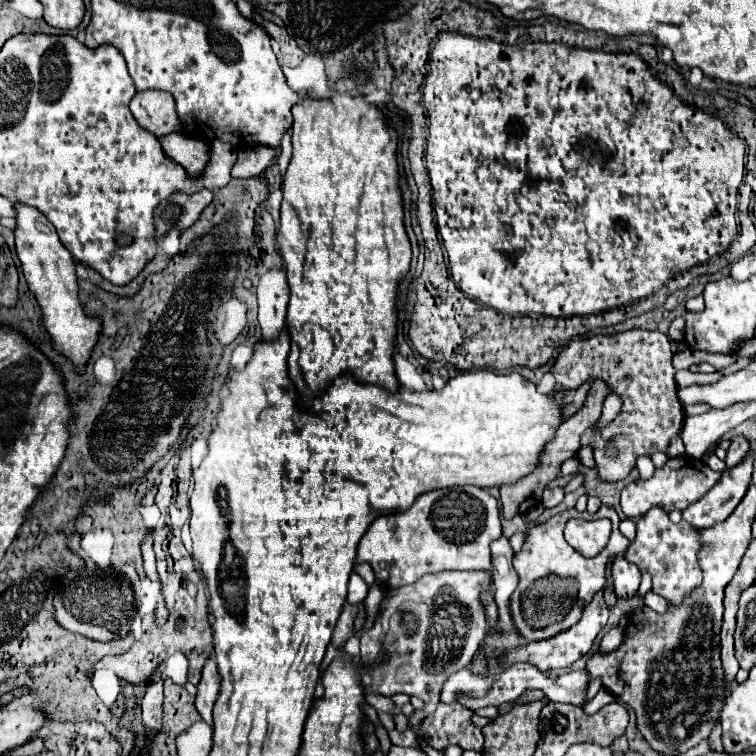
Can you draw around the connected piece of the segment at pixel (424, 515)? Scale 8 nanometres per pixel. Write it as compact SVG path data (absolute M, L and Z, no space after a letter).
M476 486L440 488L420 494L404 512L376 518L358 544L356 563L370 564L378 582L398 588L430 572L490 570L490 544L500 536L500 510L494 496Z

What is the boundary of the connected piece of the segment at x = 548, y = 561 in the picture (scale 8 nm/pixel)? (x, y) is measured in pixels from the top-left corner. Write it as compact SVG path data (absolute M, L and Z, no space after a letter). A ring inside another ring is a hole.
M602 506L594 516L580 514L574 508L556 514L544 524L536 524L526 532L526 540L522 550L514 556L514 568L520 576L520 584L510 598L512 618L516 620L516 628L526 642L546 640L564 628L570 628L580 620L580 608L592 600L592 596L604 588L604 566L610 556L626 552L630 540L618 530L620 518L614 508ZM570 518L610 518L612 520L612 536L608 546L594 558L584 558L564 540L564 524ZM550 576L558 578L572 578L574 582L550 582Z

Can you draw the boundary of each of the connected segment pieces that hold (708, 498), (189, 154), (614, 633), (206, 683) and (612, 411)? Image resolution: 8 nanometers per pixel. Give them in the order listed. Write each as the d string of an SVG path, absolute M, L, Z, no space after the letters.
M748 456L748 460L744 460L744 464L740 464L738 468L726 470L720 482L708 494L704 494L698 502L682 512L682 518L696 528L710 528L718 522L724 522L746 494L750 476L752 456Z
M172 132L168 136L162 136L160 144L165 154L178 164L182 164L188 170L188 174L196 176L198 172L204 170L204 164L208 162L210 146L204 144L202 140L194 140L180 132Z
M614 628L614 630L610 630L610 632L602 638L602 642L600 642L600 652L610 654L610 652L618 650L620 644L622 644L622 632L620 632L618 628Z
M210 656L202 668L202 676L198 682L198 694L196 694L196 710L200 712L202 720L212 724L212 706L220 692L220 674L216 668L214 656Z
M616 392L608 394L604 408L602 408L602 416L596 422L596 430L604 430L608 424L612 424L620 412L622 412L622 396Z

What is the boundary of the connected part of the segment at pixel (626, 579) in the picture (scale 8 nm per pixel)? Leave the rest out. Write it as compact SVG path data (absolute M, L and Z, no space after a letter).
M618 556L612 564L612 574L614 574L614 590L618 598L630 600L638 586L640 586L640 570L636 564L628 562L626 558Z

